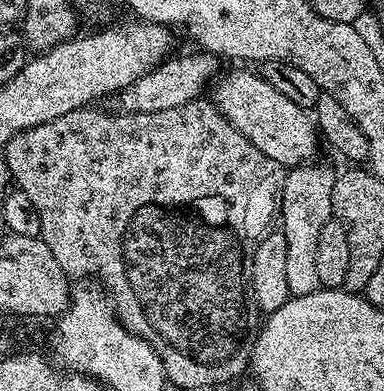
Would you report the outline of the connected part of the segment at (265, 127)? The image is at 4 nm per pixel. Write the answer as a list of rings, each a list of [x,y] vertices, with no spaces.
[[[242,69],[246,70],[223,73],[217,79],[212,95],[214,105],[240,133],[252,140],[252,144],[256,144],[256,148],[260,148],[260,152],[264,152],[264,156],[272,156],[276,164],[283,168],[293,168],[309,163],[313,159],[310,157],[320,147],[315,119],[307,111],[292,104],[288,96],[276,92],[276,88],[272,88],[272,84],[268,84],[268,80],[264,80],[261,73],[254,71],[253,74],[250,71],[253,69]]]

